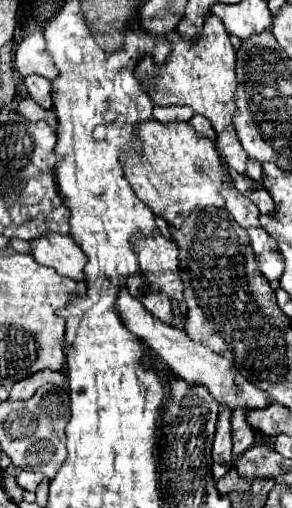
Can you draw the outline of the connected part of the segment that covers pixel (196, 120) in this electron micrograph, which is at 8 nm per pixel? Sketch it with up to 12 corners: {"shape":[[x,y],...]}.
{"shape":[[195,115],[189,121],[197,133],[209,137],[217,143],[217,135],[213,125],[201,117]]}

